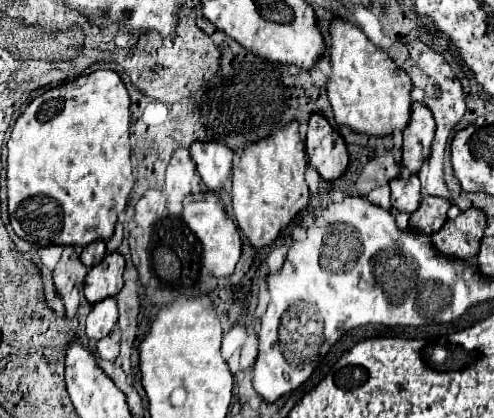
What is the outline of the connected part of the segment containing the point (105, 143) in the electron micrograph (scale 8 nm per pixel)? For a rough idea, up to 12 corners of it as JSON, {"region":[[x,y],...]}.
{"region":[[114,70],[46,90],[8,140],[34,248],[114,234],[134,186]]}

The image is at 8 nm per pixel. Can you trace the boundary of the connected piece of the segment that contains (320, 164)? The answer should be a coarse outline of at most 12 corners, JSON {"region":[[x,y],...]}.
{"region":[[322,114],[308,122],[310,164],[328,182],[348,166],[346,142]]}

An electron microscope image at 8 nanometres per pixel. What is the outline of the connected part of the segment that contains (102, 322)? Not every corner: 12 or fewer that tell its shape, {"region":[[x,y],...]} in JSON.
{"region":[[114,298],[92,306],[86,320],[86,336],[100,340],[118,320]]}

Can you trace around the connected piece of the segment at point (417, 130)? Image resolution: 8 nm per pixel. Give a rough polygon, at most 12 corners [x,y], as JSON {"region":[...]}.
{"region":[[412,102],[402,164],[416,174],[430,156],[434,118]]}

